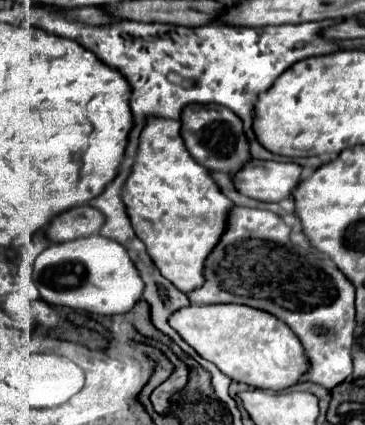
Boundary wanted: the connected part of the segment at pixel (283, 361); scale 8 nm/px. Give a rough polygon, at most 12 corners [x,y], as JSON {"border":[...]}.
{"border":[[189,304],[169,326],[235,382],[279,392],[309,368],[285,322]]}

